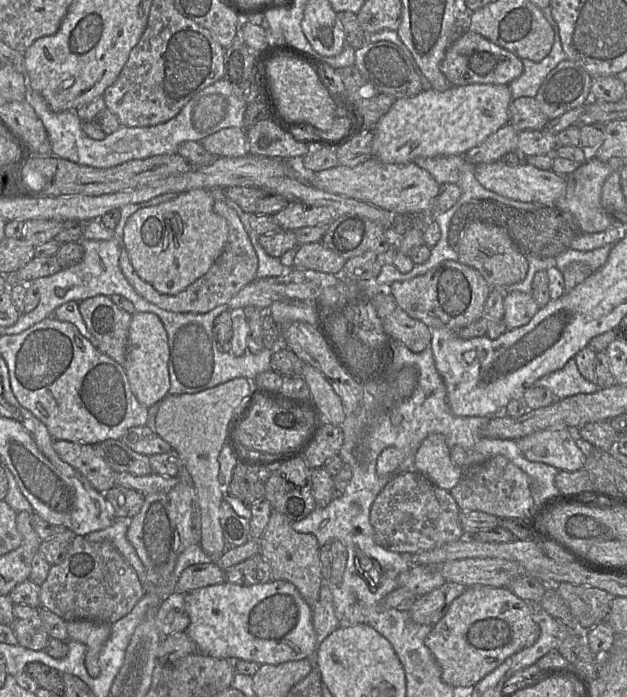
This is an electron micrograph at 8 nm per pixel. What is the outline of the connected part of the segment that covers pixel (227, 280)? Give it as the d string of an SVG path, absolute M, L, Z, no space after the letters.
M215 201L214 211L224 217L228 224L228 240L208 272L190 284L186 289L176 295L159 293L149 283L142 280L133 268L125 246L121 247L119 257L120 269L134 290L157 307L175 313L204 314L217 306L227 306L230 300L245 286L257 278L258 258L251 240L236 211L222 201Z

